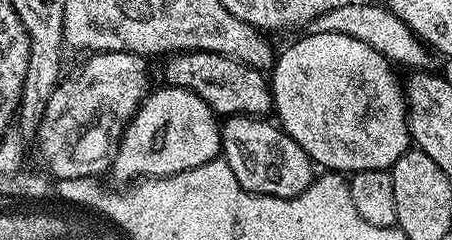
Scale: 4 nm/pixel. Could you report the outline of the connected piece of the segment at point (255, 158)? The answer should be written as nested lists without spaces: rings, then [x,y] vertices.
[[[242,115],[227,117],[220,130],[220,142],[223,160],[230,170],[234,170],[234,178],[238,178],[240,185],[248,192],[257,192],[260,196],[294,198],[312,185],[314,165],[311,158],[279,123],[271,119]]]

